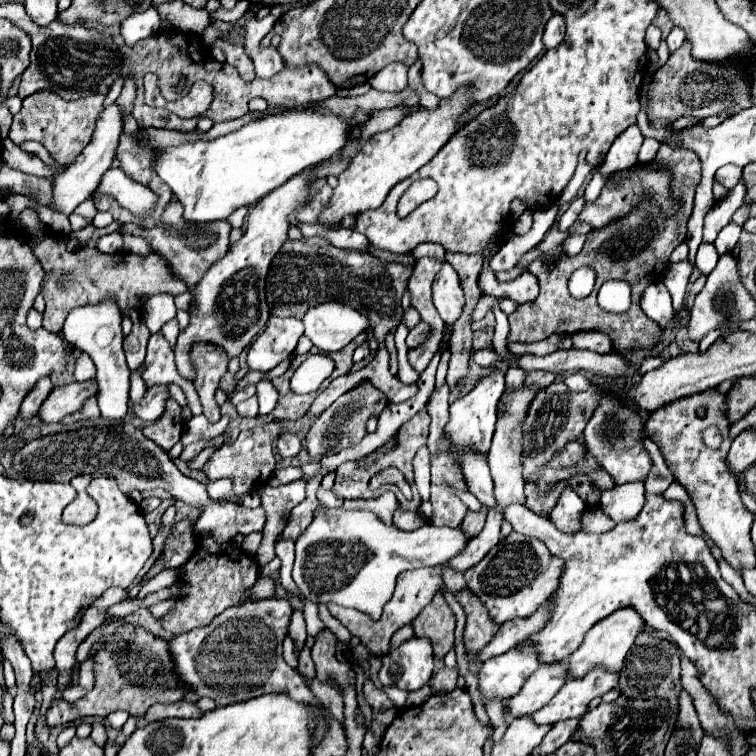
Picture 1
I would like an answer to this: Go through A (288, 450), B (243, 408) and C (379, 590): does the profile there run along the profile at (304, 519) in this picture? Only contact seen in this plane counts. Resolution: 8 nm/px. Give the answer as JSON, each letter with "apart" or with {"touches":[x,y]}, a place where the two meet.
{"A":"apart","B":"apart","C":{"touches":[305,529]}}

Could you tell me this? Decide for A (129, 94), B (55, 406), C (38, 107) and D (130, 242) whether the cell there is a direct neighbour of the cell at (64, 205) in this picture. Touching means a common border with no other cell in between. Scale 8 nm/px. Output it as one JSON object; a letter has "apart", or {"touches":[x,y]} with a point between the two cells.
{"A":{"touches":[120,106]},"B":"apart","C":{"touches":[89,140]},"D":"apart"}

